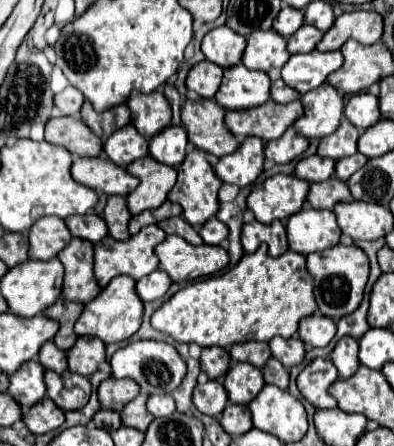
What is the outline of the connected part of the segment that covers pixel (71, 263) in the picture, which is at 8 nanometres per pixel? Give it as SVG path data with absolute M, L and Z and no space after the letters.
M72 239L70 245L60 251L58 259L62 261L64 273L64 287L62 297L66 301L92 301L102 287L96 283L94 277L94 245L84 239Z

